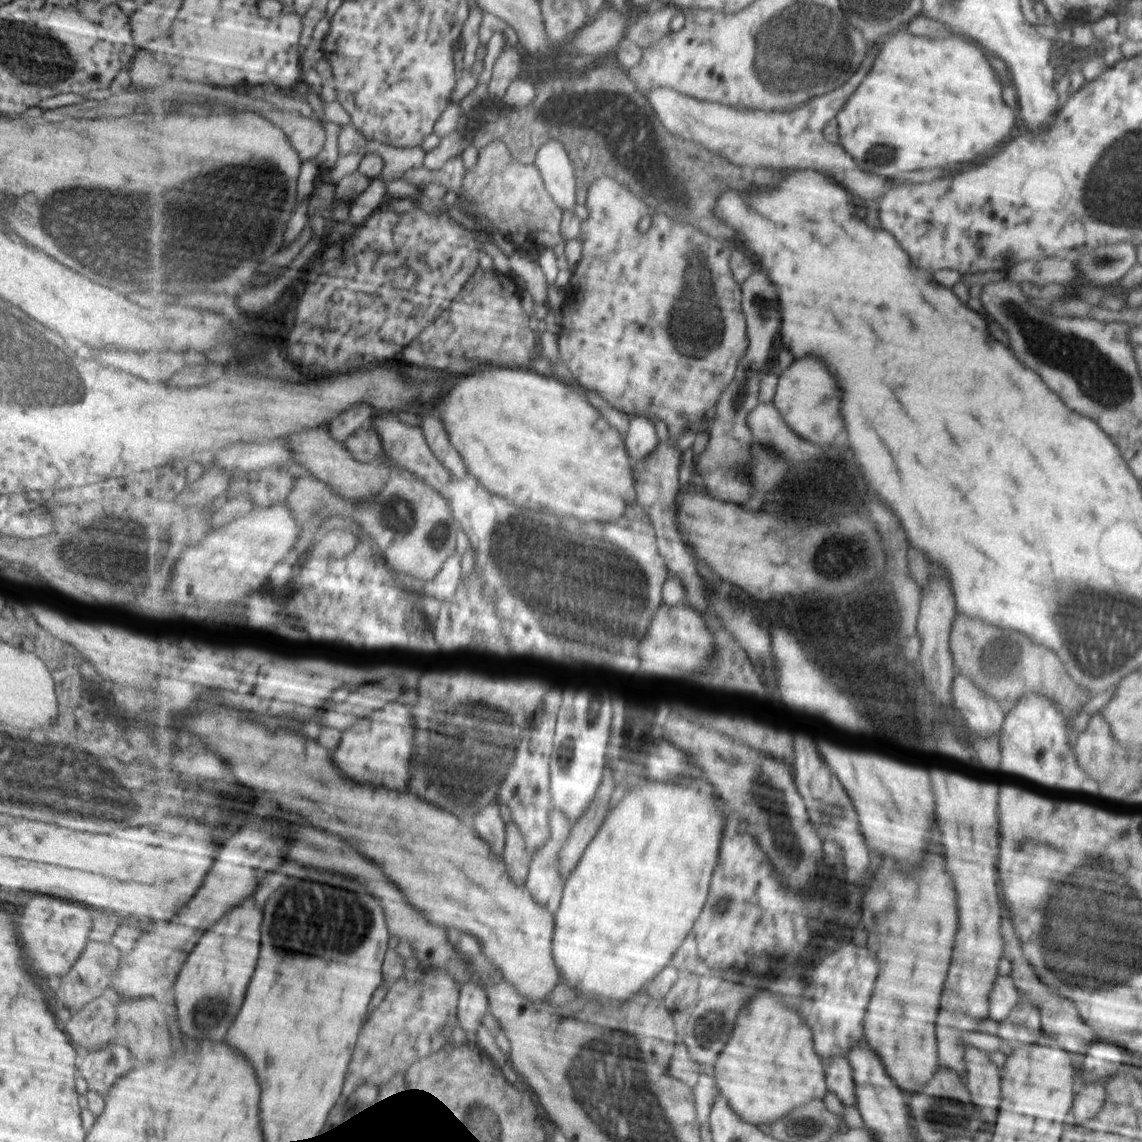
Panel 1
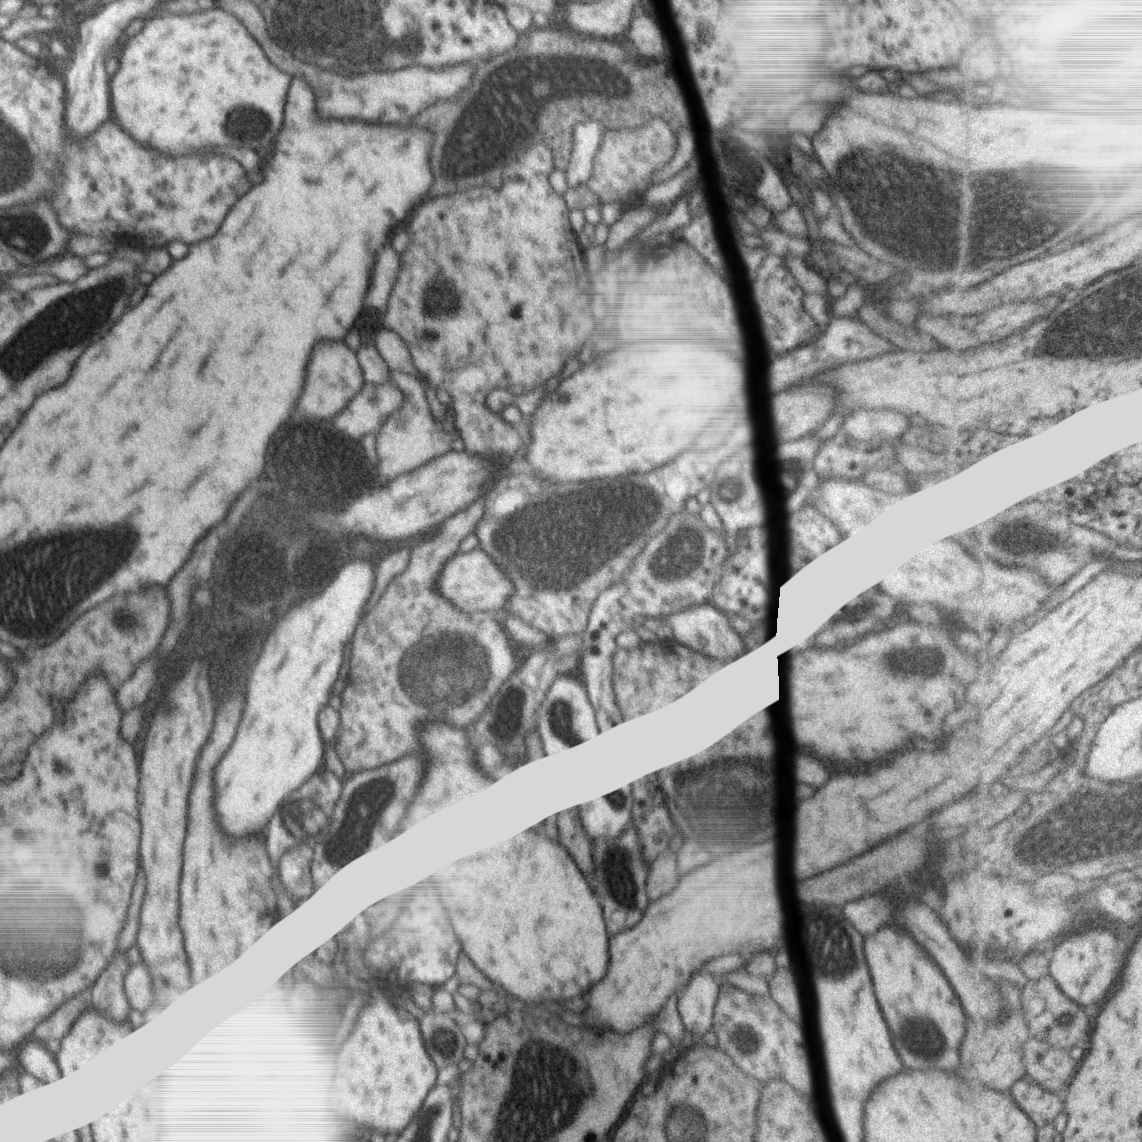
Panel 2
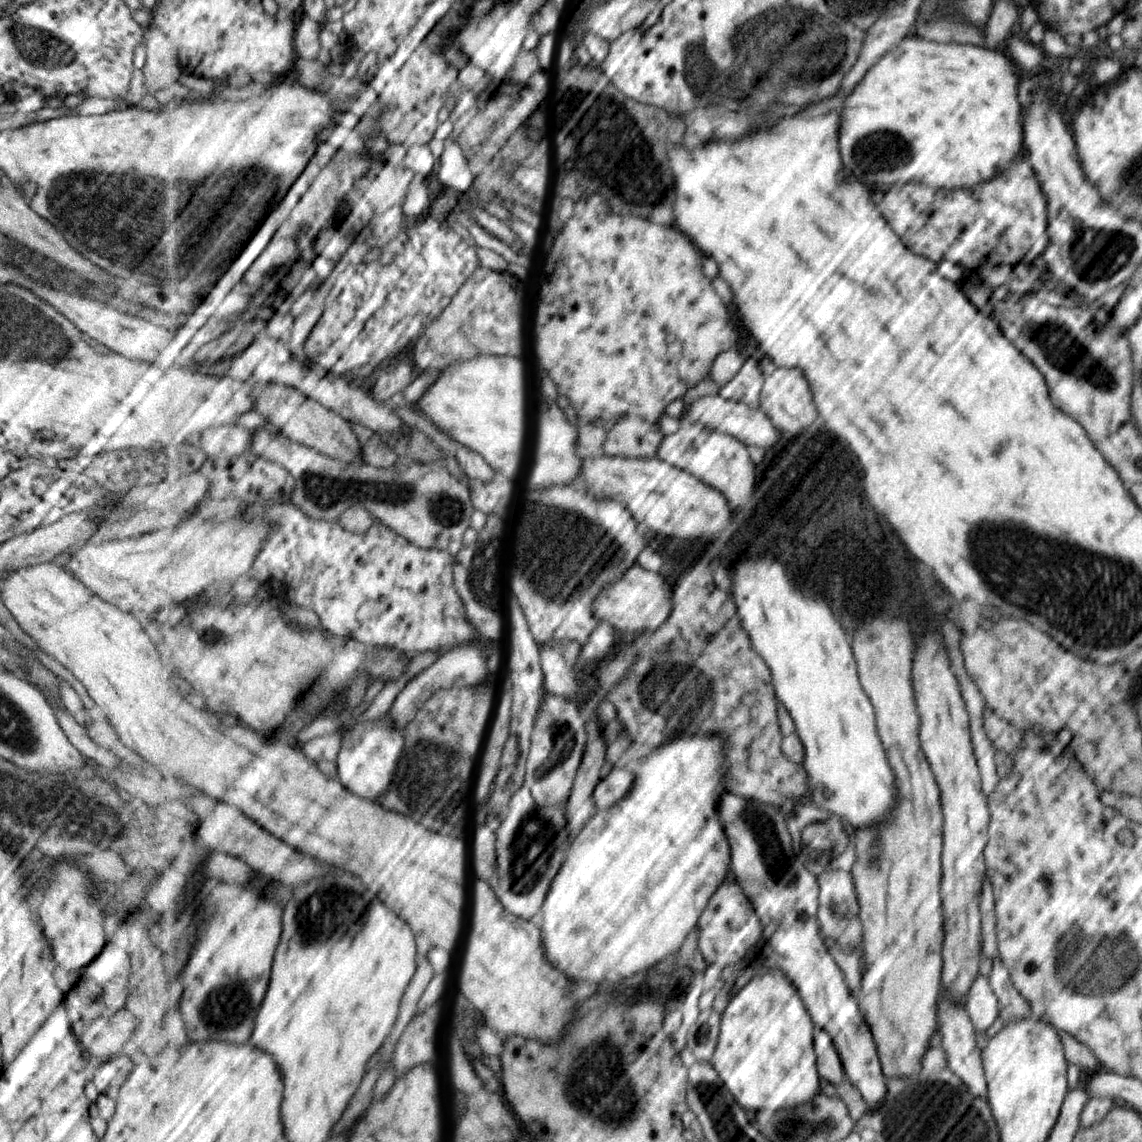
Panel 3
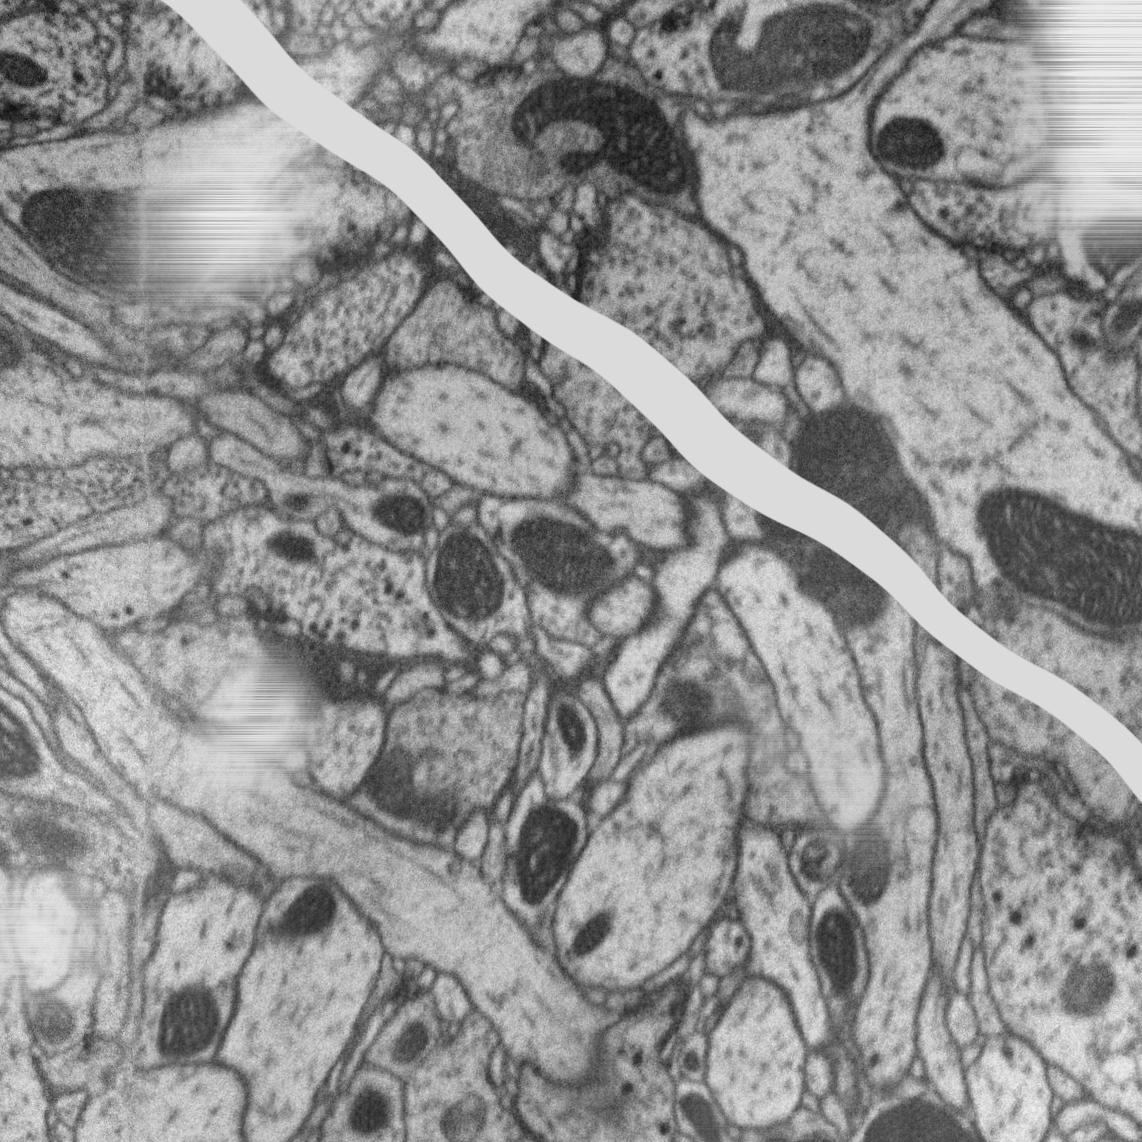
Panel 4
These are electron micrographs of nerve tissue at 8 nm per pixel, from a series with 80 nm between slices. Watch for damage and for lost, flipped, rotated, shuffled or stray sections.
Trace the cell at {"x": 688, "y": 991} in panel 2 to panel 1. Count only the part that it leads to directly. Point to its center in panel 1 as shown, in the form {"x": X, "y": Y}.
{"x": 474, "y": 1002}

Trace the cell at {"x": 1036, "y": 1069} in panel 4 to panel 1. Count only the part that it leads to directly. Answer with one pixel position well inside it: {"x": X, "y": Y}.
{"x": 1038, "y": 1081}

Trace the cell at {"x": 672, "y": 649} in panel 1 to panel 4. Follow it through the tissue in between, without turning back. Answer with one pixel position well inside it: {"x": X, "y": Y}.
{"x": 621, "y": 612}

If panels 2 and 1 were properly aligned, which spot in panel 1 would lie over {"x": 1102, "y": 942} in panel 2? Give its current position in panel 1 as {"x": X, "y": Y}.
{"x": 45, "y": 901}

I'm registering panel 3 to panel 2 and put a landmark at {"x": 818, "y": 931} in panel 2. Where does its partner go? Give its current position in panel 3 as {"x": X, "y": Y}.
{"x": 322, "y": 912}

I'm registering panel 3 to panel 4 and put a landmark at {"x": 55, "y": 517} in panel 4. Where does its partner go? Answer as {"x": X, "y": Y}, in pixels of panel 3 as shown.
{"x": 74, "y": 504}

